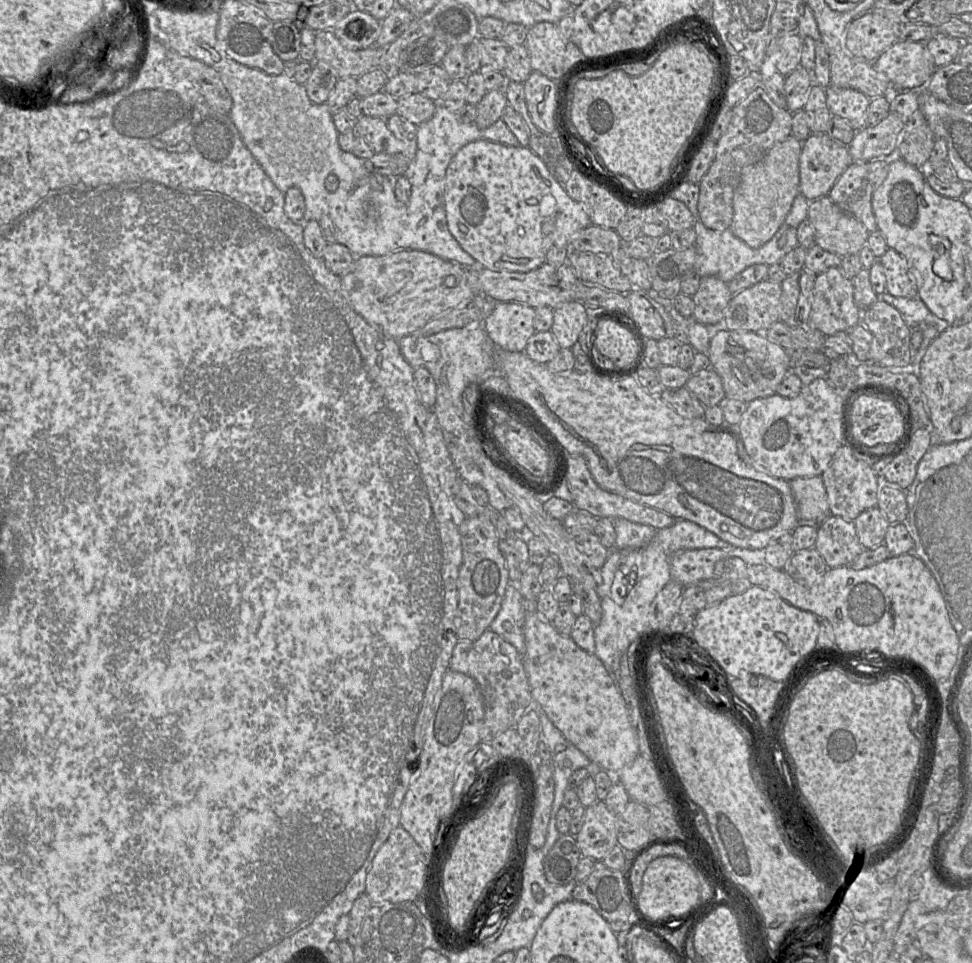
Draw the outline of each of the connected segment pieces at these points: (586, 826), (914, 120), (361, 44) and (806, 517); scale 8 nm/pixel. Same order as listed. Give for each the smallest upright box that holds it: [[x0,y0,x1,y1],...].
[[575,801,617,861],[897,111,936,168],[333,10,382,50],[789,476,829,524]]

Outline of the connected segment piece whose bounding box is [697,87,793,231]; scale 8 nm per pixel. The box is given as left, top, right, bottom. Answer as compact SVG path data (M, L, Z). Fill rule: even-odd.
M763 87L757 88L733 108L731 122L716 143L715 159L699 186L698 220L708 229L729 229L733 220L733 197L744 169L759 163L775 145L792 136L793 114L778 107Z

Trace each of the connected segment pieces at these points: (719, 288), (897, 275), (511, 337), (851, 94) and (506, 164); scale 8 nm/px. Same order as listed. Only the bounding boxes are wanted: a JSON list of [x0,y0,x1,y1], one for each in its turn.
[[692,277,732,325],[870,249,918,297],[482,302,535,351],[826,86,871,129],[444,139,592,272]]

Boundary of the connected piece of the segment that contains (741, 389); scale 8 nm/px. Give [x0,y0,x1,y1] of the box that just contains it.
[707,329,790,402]

